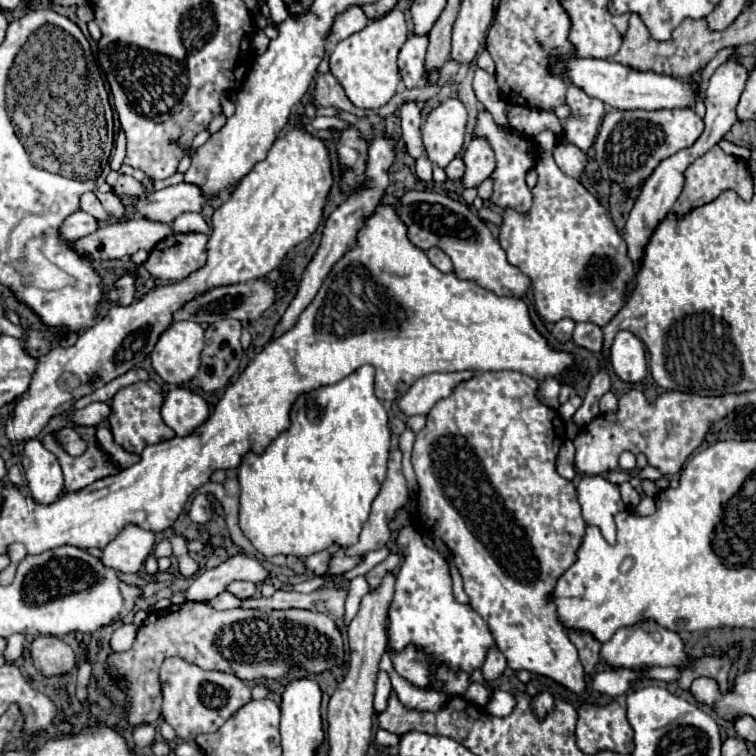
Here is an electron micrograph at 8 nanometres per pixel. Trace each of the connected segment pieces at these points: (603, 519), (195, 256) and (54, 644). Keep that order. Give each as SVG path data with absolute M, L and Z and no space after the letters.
M584 476L576 490L584 522L588 526L600 528L608 544L616 544L614 516L626 510L620 498L620 488L602 476Z
M172 234L148 254L144 268L158 280L178 282L206 262L206 234Z
M38 636L30 644L34 668L42 676L62 676L74 668L74 650L56 636Z

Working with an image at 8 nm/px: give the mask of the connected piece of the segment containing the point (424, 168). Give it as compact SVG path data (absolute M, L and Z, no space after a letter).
M420 156L416 160L416 176L422 182L432 182L432 162L426 156Z

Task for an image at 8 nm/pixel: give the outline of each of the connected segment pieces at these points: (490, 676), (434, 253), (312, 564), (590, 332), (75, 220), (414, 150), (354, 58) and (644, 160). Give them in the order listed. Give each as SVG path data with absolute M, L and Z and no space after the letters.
M496 646L490 648L488 654L486 654L486 660L484 660L484 664L482 664L482 674L484 674L486 682L496 680L496 678L504 672L504 668L506 668L506 658L504 658L504 654L502 654Z
M430 248L426 254L428 254L430 262L432 262L438 270L442 270L442 272L452 272L452 260L450 260L448 254L444 254L440 248Z
M332 544L332 550L322 550L322 552L316 552L312 556L308 556L306 560L306 566L314 572L314 574L326 574L328 572L328 564L330 564L330 558L336 556L340 552L340 544Z
M580 322L574 328L572 340L582 348L588 348L592 352L600 352L602 350L602 340L604 340L602 338L602 328L598 324L592 324L592 322Z
M78 210L72 216L68 216L66 222L62 224L62 238L66 238L68 242L76 242L96 230L98 230L98 220L88 212Z
M404 102L400 106L400 120L402 120L402 140L406 142L408 154L412 158L418 158L424 150L422 146L422 138L420 138L420 110L416 106L416 102Z
M392 10L378 20L370 20L366 28L354 32L352 36L340 40L334 46L330 54L330 72L338 78L354 106L364 110L378 110L396 94L400 82L396 58L402 48L402 42L406 40L406 34L408 28L404 14L400 10Z
M610 110L594 140L596 162L602 178L618 182L624 190L634 190L664 158L692 146L702 130L704 122L694 110Z

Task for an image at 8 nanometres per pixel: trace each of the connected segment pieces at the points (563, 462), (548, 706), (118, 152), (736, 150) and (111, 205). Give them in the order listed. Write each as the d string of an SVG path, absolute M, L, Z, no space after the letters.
M568 440L562 444L560 452L558 452L558 458L556 458L556 468L558 468L558 474L562 474L564 478L572 480L576 470L574 470L574 444Z
M550 692L538 694L538 696L534 698L534 702L532 702L532 710L534 710L534 714L536 714L538 718L550 714L550 712L554 710L554 696L552 696Z
M120 130L116 140L114 154L109 162L111 170L118 171L123 164L123 159L126 156L126 137L123 130Z
M722 139L718 145L728 155L733 155L735 157L742 158L743 160L748 160L750 158L751 150L748 148L737 146L725 139Z
M98 192L98 200L102 202L102 206L106 208L108 214L112 214L114 218L124 218L126 208L124 208L124 204L120 202L120 198L114 192L108 192L108 194L100 194Z

